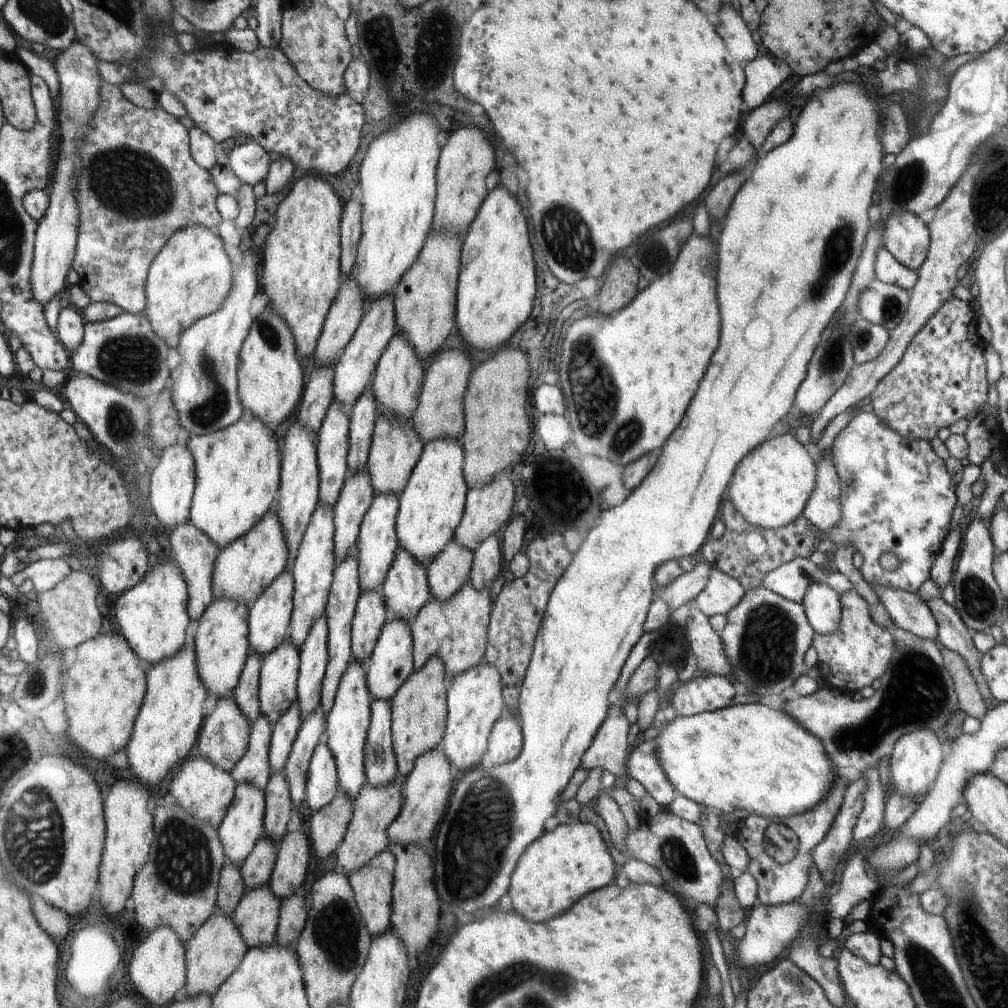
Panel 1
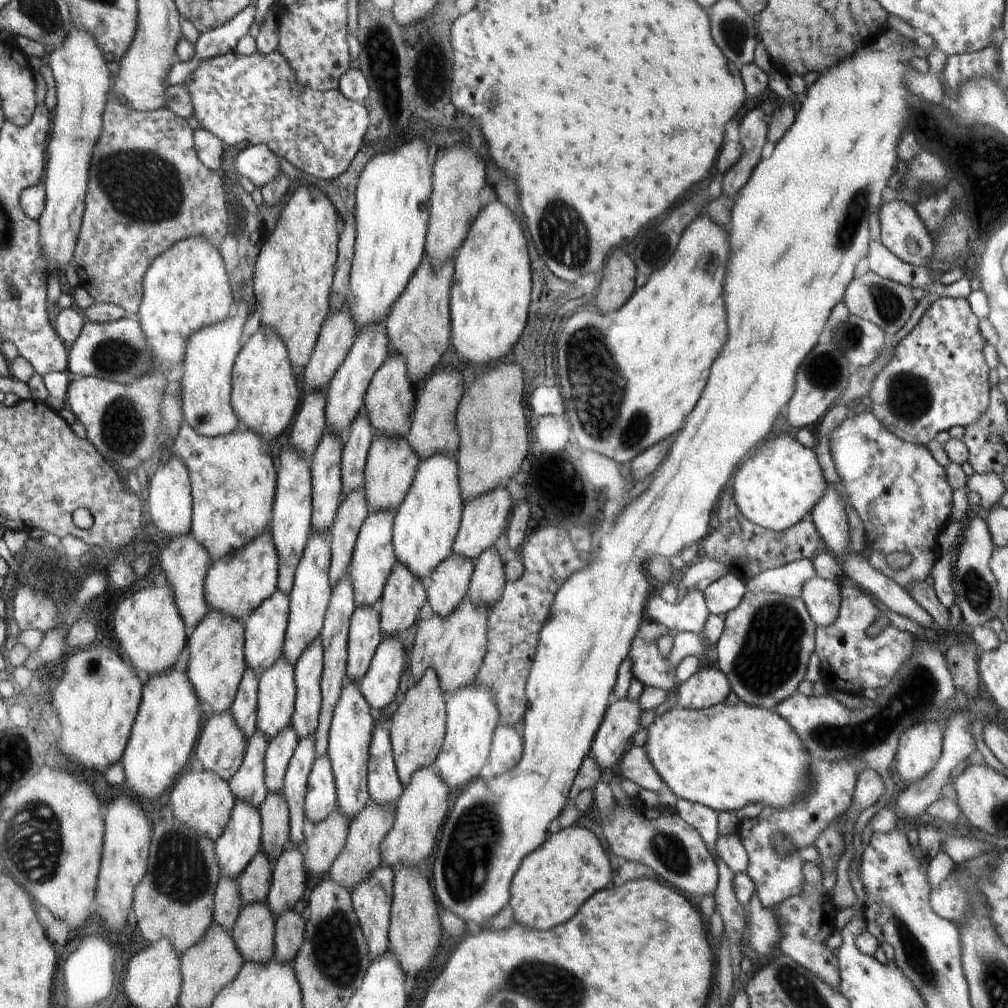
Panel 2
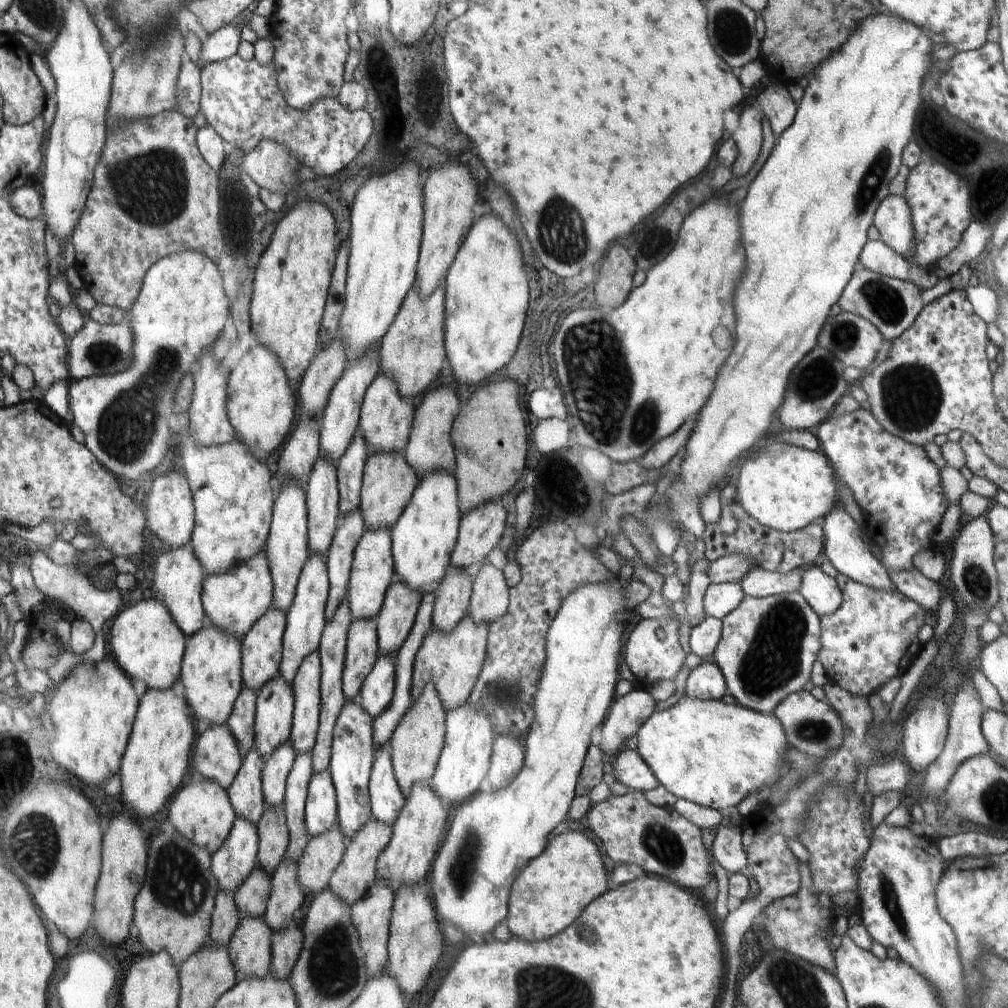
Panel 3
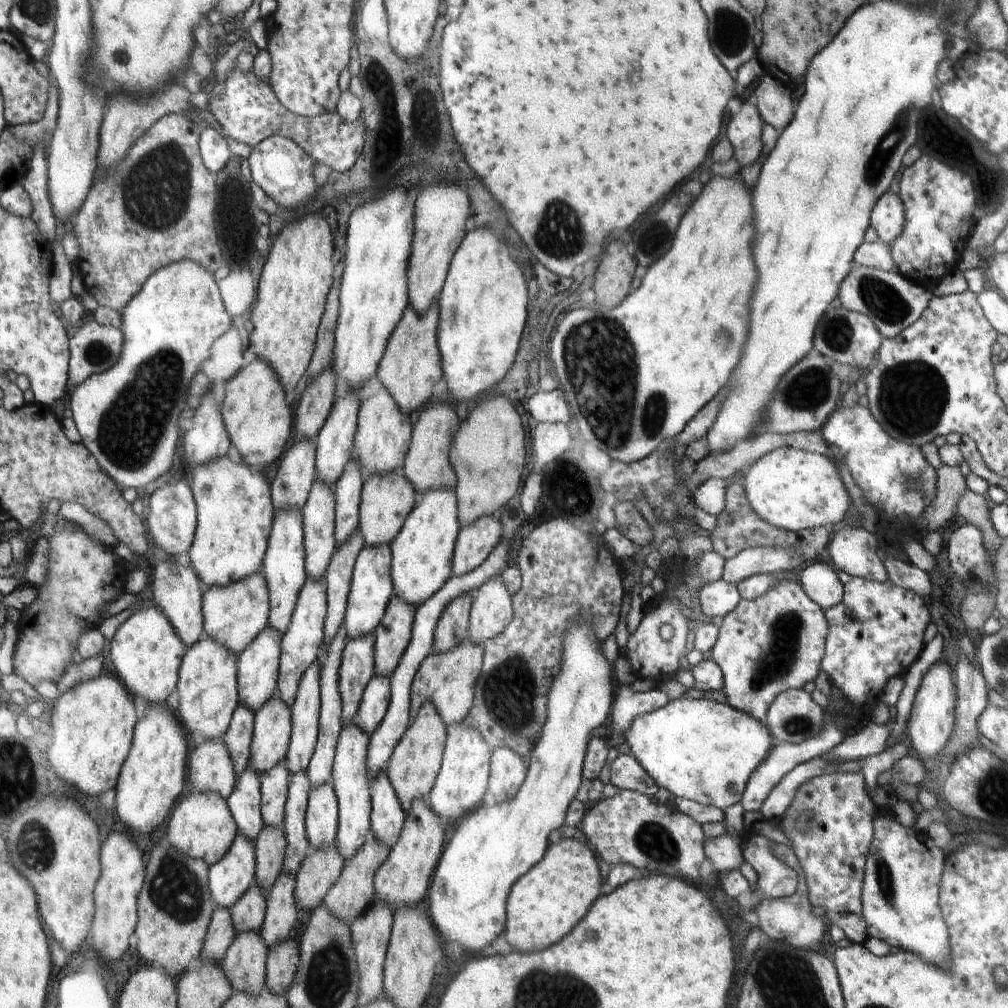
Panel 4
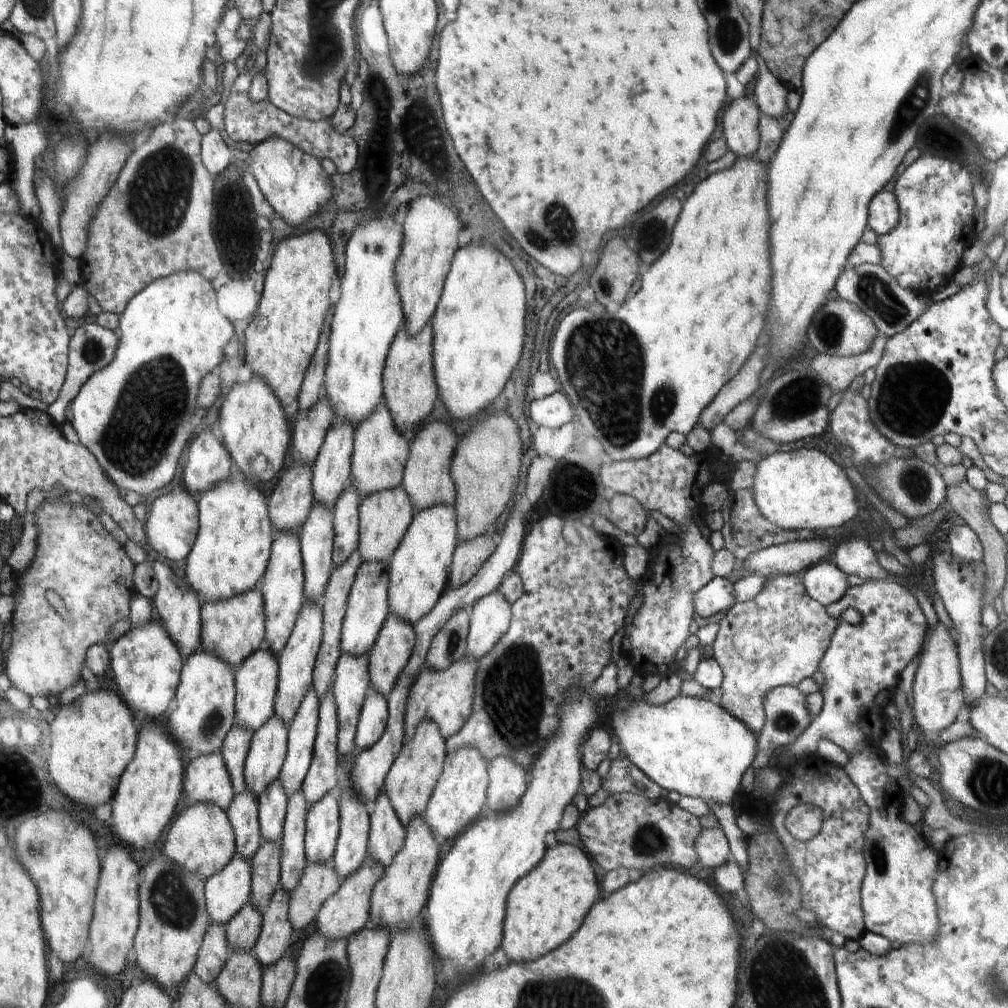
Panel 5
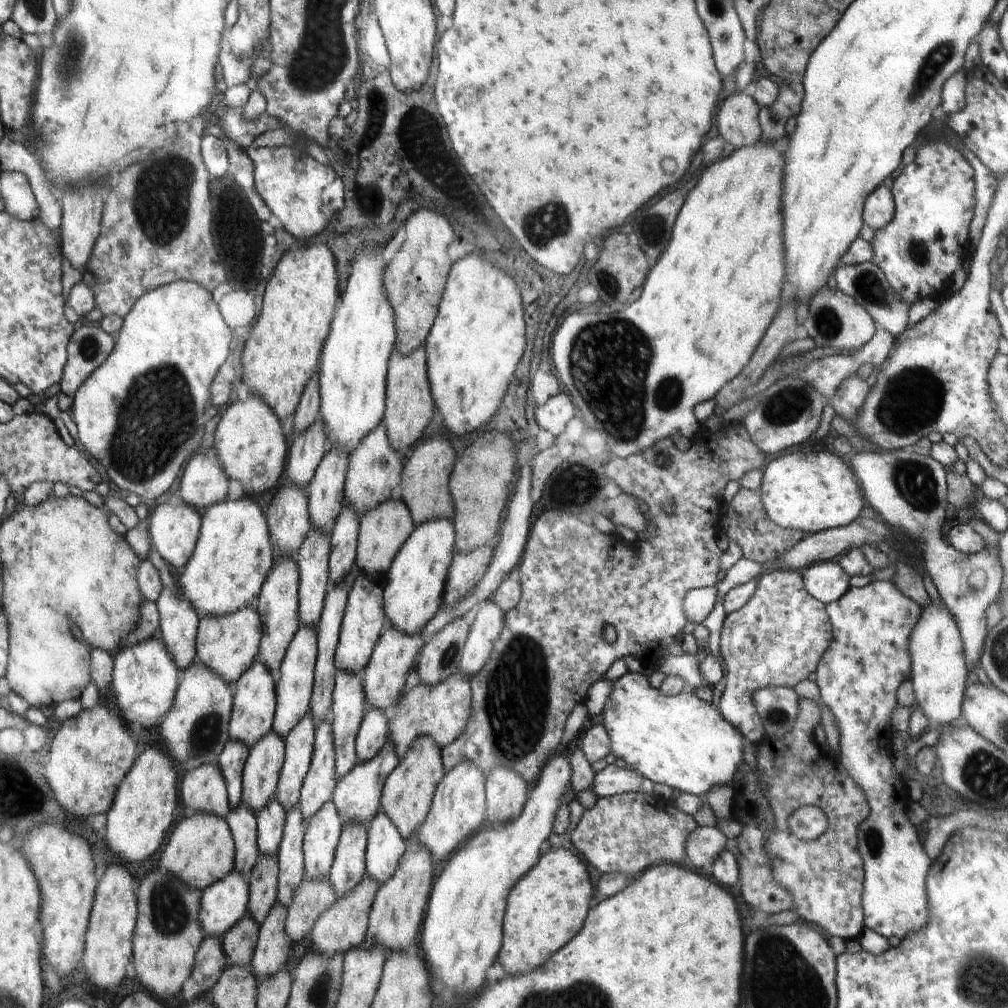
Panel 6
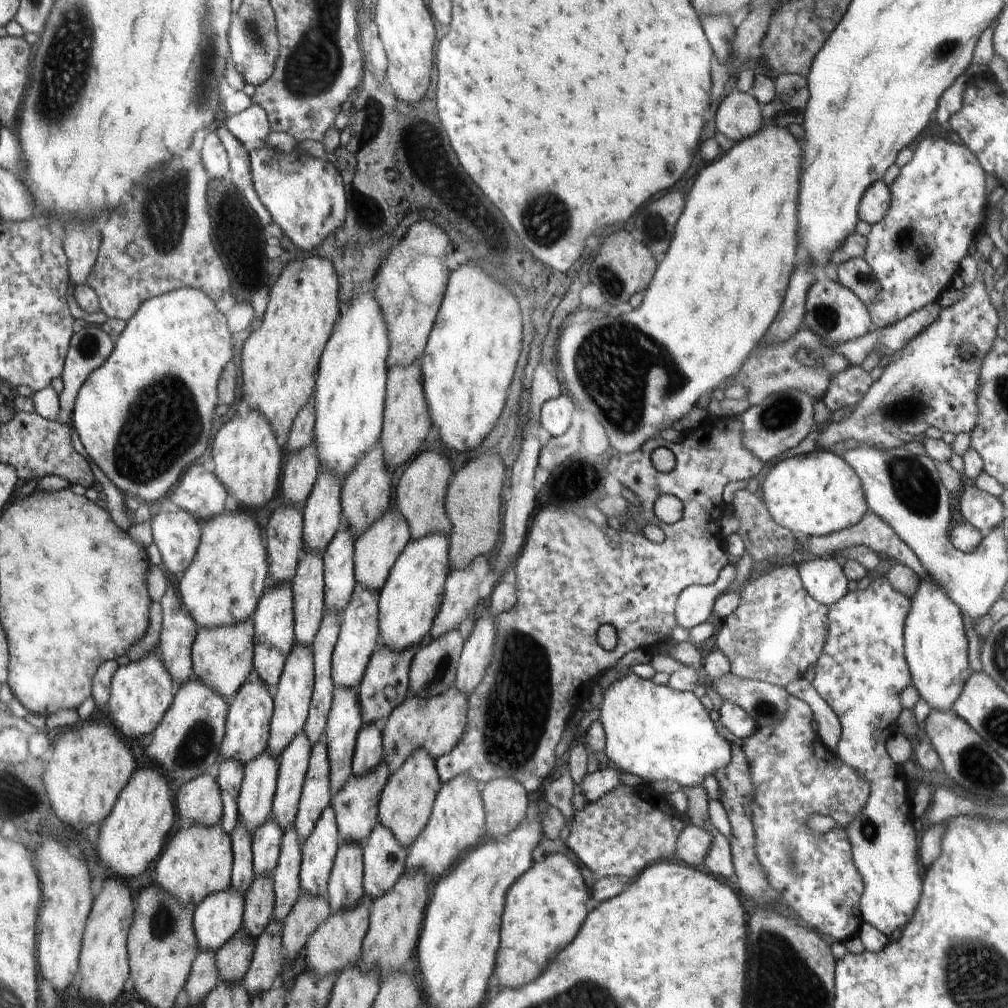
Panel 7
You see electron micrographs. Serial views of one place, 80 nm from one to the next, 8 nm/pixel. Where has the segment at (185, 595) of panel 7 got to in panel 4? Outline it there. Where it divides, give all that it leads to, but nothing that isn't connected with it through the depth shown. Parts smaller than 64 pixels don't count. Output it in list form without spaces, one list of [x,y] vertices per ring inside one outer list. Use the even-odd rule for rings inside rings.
[[[233,453],[224,458],[217,459],[212,463],[195,467],[192,470],[190,470],[190,468],[186,468],[186,472],[190,472],[189,475],[186,475],[186,478],[191,485],[191,490],[194,492],[195,503],[198,507],[198,528],[195,530],[194,544],[192,544],[190,552],[188,552],[185,557],[187,559],[187,564],[190,564],[190,566],[194,568],[195,573],[199,576],[203,587],[210,589],[212,587],[227,587],[230,586],[231,583],[235,582],[240,583],[240,581],[255,575],[256,572],[262,568],[262,560],[266,560],[264,552],[267,552],[268,546],[266,546],[266,544],[270,544],[270,524],[273,524],[272,516],[274,516],[274,507],[272,500],[270,500],[270,488],[266,486],[264,478],[262,478],[262,472],[252,470],[252,468],[248,467],[246,463],[237,459]]]

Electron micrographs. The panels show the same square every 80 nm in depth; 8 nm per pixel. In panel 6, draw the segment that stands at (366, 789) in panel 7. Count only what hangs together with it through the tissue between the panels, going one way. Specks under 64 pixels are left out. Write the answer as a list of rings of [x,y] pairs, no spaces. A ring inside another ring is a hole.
[[[387,738],[381,751],[372,760],[357,762],[356,766],[336,783],[331,801],[338,808],[341,822],[344,825],[359,823],[368,828],[368,822],[381,810],[381,796],[386,777],[398,766],[399,761],[391,742],[392,740]]]

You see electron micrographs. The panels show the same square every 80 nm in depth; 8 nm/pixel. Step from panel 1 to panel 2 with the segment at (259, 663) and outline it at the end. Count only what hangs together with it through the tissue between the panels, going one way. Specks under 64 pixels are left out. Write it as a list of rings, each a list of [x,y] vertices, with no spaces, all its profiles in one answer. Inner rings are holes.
[[[247,668],[246,673],[243,675],[242,687],[235,698],[234,705],[231,707],[232,715],[235,716],[240,727],[243,728],[243,732],[247,735],[248,740],[256,732],[257,728],[258,688],[259,675],[256,674],[256,670]]]

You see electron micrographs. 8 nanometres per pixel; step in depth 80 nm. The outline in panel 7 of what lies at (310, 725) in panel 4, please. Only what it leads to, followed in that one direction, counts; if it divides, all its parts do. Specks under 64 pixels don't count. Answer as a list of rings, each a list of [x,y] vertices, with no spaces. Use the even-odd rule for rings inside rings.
[[[302,732],[278,758],[279,780],[278,788],[275,790],[272,816],[283,830],[283,834],[292,829],[295,824],[311,750],[311,743]]]

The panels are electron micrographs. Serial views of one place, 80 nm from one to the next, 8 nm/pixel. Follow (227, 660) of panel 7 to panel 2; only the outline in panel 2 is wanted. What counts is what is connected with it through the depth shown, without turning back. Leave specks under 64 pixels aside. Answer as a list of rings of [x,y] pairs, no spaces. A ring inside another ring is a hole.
[[[270,532],[262,534],[244,549],[236,550],[228,557],[211,563],[207,574],[207,604],[210,610],[238,618],[243,624],[272,594],[276,593],[279,584],[279,550],[274,545]]]

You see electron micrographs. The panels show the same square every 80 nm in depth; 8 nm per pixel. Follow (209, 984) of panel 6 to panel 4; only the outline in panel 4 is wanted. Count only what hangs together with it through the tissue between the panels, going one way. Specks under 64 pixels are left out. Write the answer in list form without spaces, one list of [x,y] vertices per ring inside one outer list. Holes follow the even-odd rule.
[[[216,906],[206,936],[206,944],[203,946],[202,958],[210,963],[220,964],[237,935],[230,911]]]

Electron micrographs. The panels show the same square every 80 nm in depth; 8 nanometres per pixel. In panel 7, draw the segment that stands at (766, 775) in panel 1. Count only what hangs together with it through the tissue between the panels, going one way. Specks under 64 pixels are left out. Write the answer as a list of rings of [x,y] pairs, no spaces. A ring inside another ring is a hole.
[[[628,674],[612,687],[608,687],[601,703],[597,706],[598,720],[602,723],[605,734],[604,752],[608,761],[614,764],[618,772],[638,775],[649,785],[656,780],[674,780],[680,788],[702,783],[704,776],[728,764],[731,759],[731,744],[717,731],[716,723],[710,719],[709,712],[701,703],[700,696],[694,692],[679,691],[670,685],[660,685],[652,679],[642,679],[635,674]]]

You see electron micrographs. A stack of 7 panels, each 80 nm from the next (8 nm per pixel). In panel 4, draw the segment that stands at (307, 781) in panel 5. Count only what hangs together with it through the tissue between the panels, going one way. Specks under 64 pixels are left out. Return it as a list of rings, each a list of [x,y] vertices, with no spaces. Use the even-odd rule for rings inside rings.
[[[344,626],[339,628],[336,638],[331,644],[329,652],[324,657],[320,654],[320,666],[321,671],[319,674],[319,687],[321,692],[321,705],[319,710],[319,731],[317,741],[315,744],[314,752],[312,753],[309,765],[307,766],[306,774],[310,781],[312,789],[322,786],[323,784],[331,784],[333,780],[332,769],[333,762],[335,759],[336,745],[338,744],[341,730],[343,729],[342,724],[342,703],[341,696],[338,688],[339,679],[339,668],[341,665],[341,656],[345,642],[347,641],[347,632]]]

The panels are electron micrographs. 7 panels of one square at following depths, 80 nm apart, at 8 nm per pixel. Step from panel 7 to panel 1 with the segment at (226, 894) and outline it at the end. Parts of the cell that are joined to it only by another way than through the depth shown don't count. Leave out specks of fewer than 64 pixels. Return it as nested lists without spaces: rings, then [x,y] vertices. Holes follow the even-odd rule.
[[[240,783],[235,786],[235,790],[235,800],[232,802],[228,814],[223,818],[218,831],[219,837],[222,839],[226,858],[230,859],[233,865],[239,867],[253,852],[265,832],[263,818],[266,816],[267,803],[264,791],[250,783]]]

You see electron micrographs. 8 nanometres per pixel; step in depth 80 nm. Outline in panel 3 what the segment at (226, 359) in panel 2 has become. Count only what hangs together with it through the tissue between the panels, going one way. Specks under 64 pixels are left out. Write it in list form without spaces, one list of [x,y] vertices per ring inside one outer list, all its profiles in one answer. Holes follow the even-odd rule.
[[[211,348],[198,361],[201,362],[201,368],[196,373],[192,373],[195,376],[195,387],[193,399],[188,410],[189,433],[203,447],[227,445],[237,439],[235,427],[232,426],[227,415],[227,378],[230,373],[226,373],[221,368],[221,365],[215,361]]]

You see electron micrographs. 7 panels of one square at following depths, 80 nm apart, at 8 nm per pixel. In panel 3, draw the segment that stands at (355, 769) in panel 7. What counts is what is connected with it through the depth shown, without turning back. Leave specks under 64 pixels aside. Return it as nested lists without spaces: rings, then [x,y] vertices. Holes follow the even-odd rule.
[[[378,657],[363,682],[358,702],[373,720],[391,704],[395,692],[395,662],[392,657]]]

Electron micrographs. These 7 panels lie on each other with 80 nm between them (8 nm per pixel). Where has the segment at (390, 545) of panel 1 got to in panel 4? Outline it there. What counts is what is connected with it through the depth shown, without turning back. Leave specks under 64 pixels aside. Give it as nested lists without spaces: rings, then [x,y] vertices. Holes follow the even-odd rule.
[[[380,545],[366,547],[360,551],[353,568],[351,589],[347,598],[347,609],[343,626],[347,632],[347,640],[373,634],[387,612],[387,606],[394,593],[393,578],[391,574],[391,547]]]

